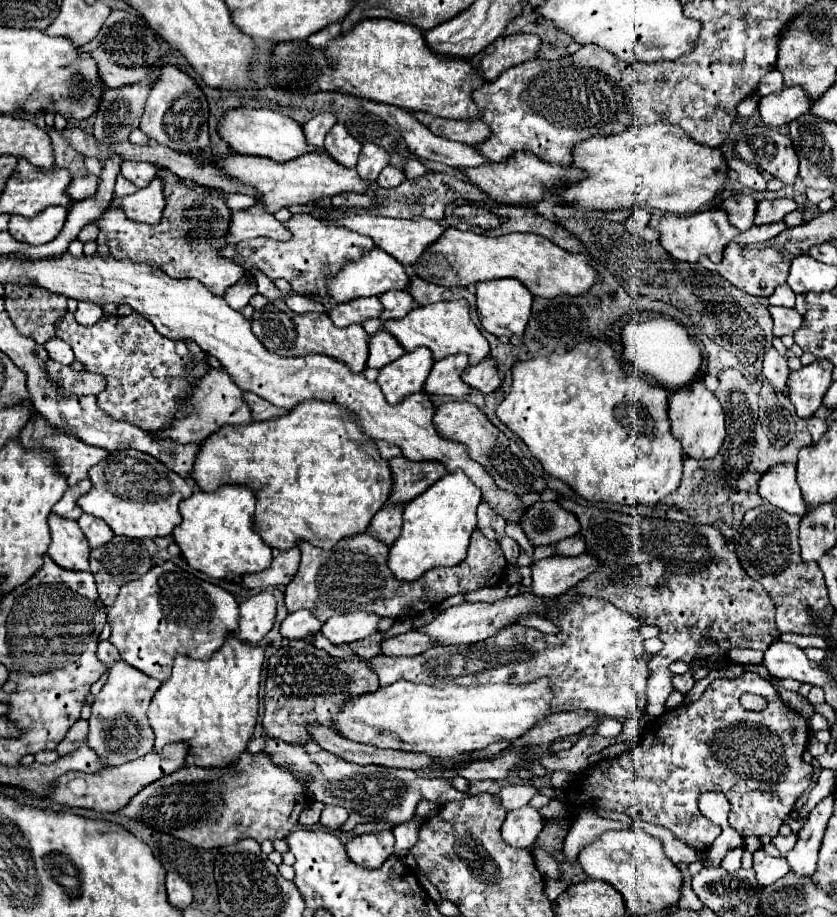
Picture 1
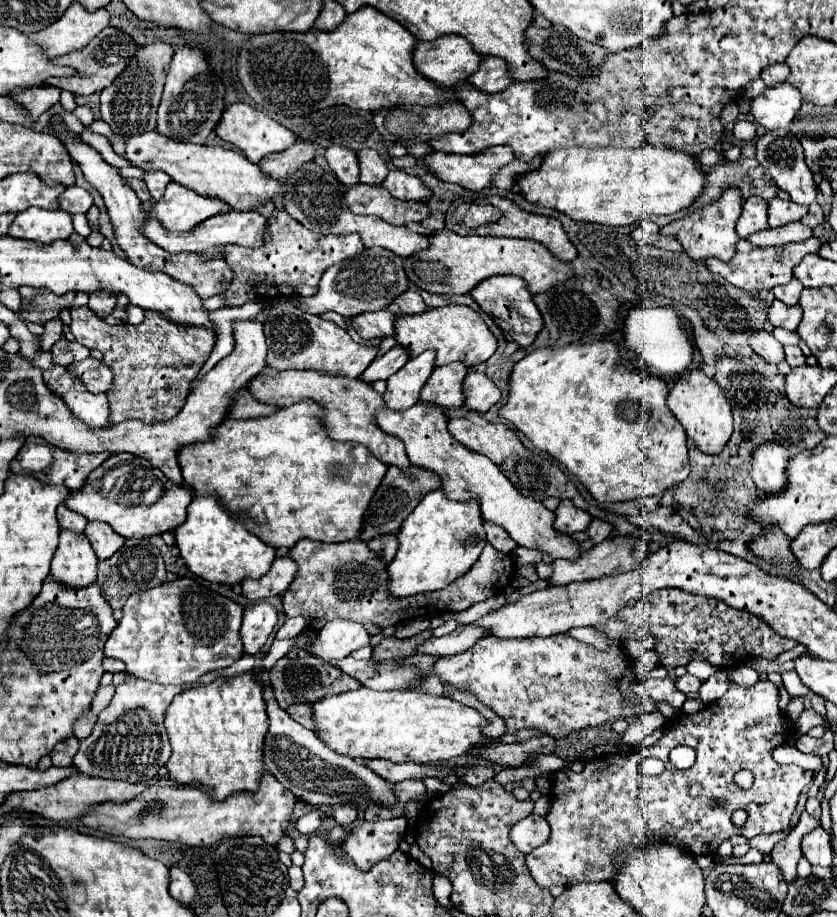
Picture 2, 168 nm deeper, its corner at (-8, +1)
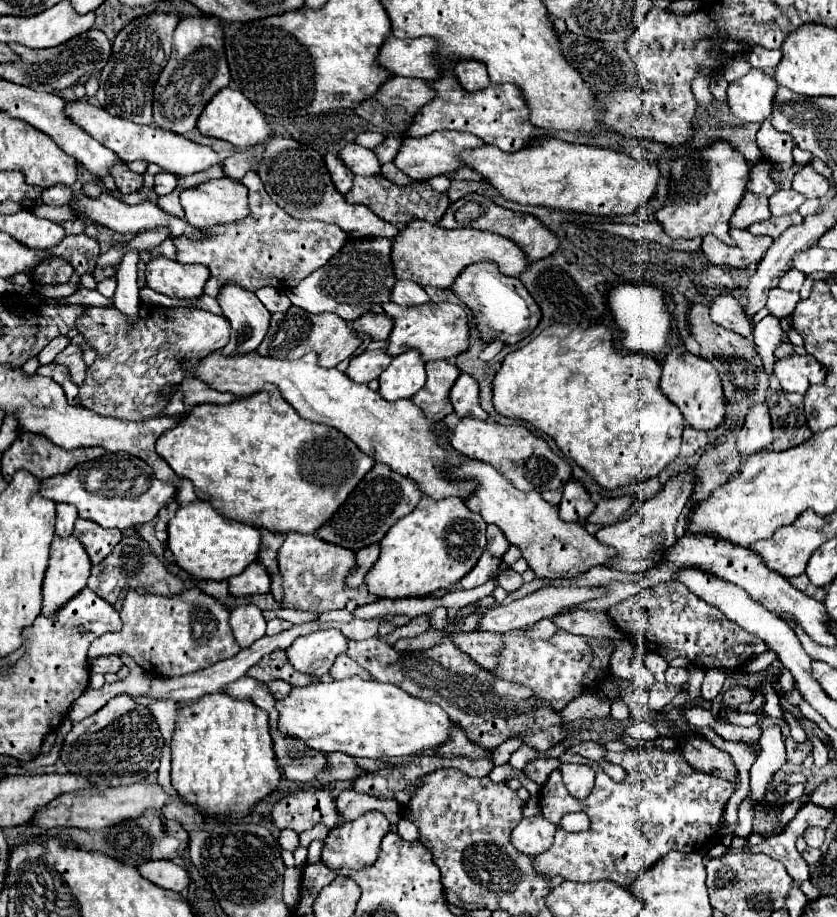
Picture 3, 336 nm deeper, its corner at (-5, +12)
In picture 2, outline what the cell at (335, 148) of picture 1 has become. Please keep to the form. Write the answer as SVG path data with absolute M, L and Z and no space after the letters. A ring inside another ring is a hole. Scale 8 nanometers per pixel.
M334 145L326 151L326 161L330 165L330 169L334 171L334 175L338 177L338 181L346 187L352 187L358 183L358 175L360 175L360 167L356 161L356 151Z

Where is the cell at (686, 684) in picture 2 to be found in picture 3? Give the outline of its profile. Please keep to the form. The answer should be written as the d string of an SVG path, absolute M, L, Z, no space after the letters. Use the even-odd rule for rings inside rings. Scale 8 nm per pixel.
M669 666L667 672L665 672L665 680L667 680L667 684L683 686L689 680L689 672L687 672L687 668L673 668L673 666Z

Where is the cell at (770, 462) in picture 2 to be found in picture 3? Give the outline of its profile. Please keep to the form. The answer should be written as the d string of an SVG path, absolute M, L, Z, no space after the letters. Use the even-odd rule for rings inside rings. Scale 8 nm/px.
M755 404L745 418L745 426L737 432L737 450L741 458L749 458L751 454L769 450L771 444L773 432L769 410L765 404Z

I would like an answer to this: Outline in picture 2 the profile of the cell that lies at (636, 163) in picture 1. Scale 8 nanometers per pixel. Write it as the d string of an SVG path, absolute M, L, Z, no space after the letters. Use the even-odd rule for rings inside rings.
M644 143L640 149L614 149L614 147L558 147L548 151L542 165L534 171L528 171L516 179L520 193L526 201L556 209L568 215L574 221L590 221L610 227L630 225L650 215L674 215L686 209L704 189L704 175L692 155L682 151L672 151L668 147L652 147Z

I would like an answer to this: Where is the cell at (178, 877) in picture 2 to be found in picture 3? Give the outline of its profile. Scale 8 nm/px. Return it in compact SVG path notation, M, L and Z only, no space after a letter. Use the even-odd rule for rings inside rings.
M149 860L139 866L139 872L153 884L167 888L167 890L181 892L183 888L189 886L189 876L187 876L185 868L177 866L171 860Z

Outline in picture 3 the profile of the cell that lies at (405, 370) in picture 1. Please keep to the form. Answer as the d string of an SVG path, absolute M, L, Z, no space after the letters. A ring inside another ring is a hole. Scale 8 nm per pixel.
M409 350L393 358L379 376L379 394L385 400L411 398L425 386L425 362L417 350Z

